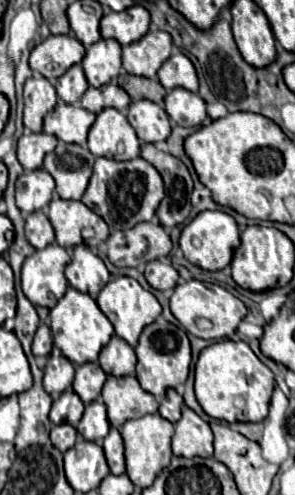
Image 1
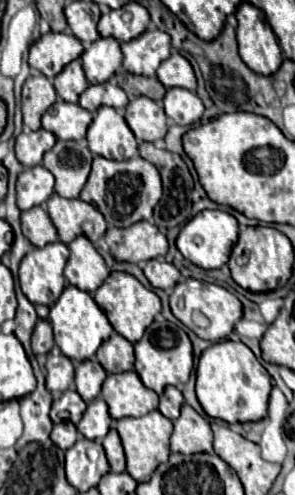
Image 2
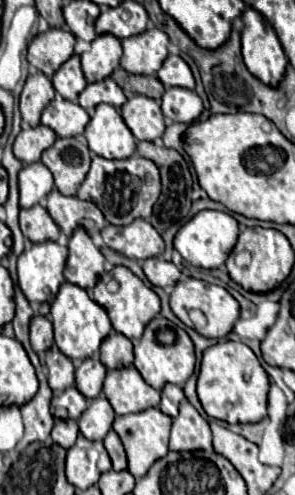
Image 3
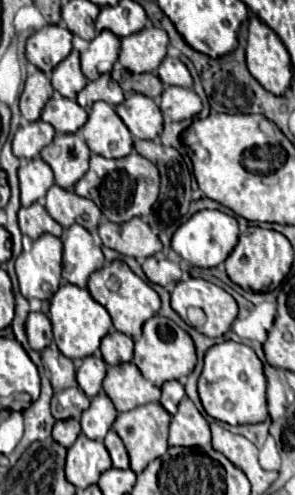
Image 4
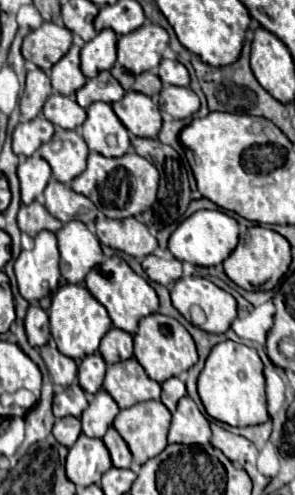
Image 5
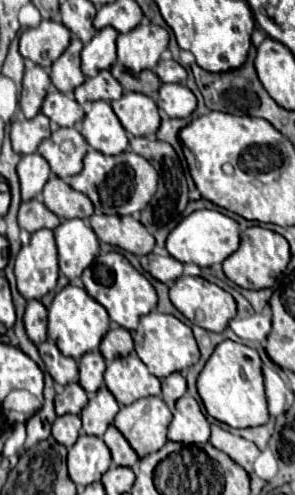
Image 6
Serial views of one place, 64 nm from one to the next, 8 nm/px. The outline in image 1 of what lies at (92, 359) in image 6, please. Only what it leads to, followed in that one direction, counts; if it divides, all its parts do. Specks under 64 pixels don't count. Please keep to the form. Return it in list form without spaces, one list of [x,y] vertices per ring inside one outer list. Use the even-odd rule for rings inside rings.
[[[86,362],[82,366],[76,366],[76,378],[72,388],[80,396],[80,400],[84,400],[84,404],[90,404],[100,396],[104,380],[104,370],[96,362]]]

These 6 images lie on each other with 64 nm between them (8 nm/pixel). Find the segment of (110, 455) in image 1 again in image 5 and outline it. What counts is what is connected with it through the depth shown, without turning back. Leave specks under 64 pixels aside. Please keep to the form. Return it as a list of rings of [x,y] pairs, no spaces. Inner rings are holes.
[[[108,428],[106,436],[102,440],[104,440],[104,444],[106,444],[116,468],[130,468],[132,466],[134,456],[132,456],[128,444],[124,442],[124,438],[114,428]]]

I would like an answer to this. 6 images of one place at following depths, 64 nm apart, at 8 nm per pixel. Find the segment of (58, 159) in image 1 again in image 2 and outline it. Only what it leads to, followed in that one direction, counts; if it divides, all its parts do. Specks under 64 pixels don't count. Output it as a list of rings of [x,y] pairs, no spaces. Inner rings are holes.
[[[58,140],[56,146],[44,154],[42,164],[54,174],[54,190],[60,196],[78,198],[90,172],[92,152],[82,140]]]

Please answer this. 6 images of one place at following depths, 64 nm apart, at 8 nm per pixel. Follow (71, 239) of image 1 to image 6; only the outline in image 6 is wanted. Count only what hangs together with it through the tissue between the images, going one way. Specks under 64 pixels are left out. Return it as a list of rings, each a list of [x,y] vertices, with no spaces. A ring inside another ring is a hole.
[[[50,176],[42,190],[42,200],[48,210],[52,210],[60,218],[82,218],[86,220],[94,206],[82,192],[76,192],[72,186],[68,186],[62,178]]]

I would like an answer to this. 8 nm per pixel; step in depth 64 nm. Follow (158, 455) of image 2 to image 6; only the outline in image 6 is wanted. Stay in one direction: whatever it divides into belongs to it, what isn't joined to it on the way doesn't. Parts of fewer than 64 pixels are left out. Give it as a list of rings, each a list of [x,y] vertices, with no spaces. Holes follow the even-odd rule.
[[[146,396],[122,406],[114,418],[114,426],[124,434],[138,456],[146,456],[166,444],[170,420],[172,412],[166,402],[160,396]]]

